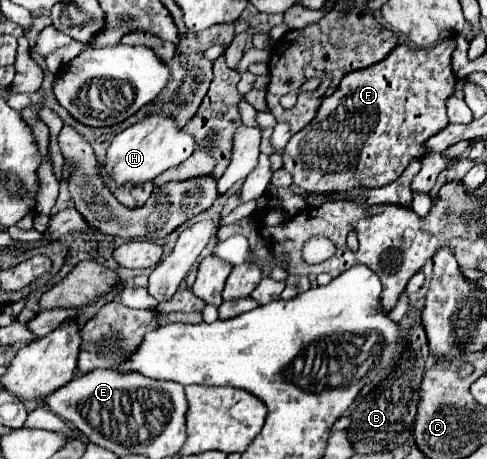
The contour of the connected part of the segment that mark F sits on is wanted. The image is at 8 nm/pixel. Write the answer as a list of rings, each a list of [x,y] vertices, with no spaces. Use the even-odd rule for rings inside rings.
[[[455,40],[441,42],[433,48],[409,48],[399,44],[385,60],[381,60],[381,64],[349,72],[341,80],[335,94],[323,100],[311,124],[291,136],[289,144],[285,146],[283,168],[293,176],[293,184],[311,192],[345,192],[359,186],[387,186],[397,180],[407,164],[421,154],[421,144],[449,124],[445,100],[455,88],[455,76],[451,70],[453,50]]]

